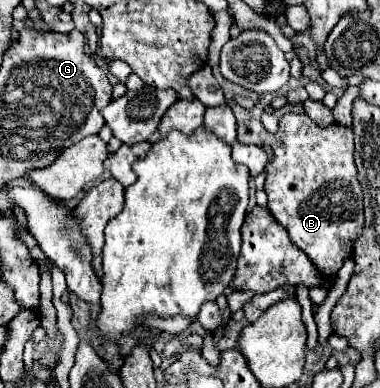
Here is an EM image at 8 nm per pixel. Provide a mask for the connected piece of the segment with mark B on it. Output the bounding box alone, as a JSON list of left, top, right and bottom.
[238,113,364,279]

